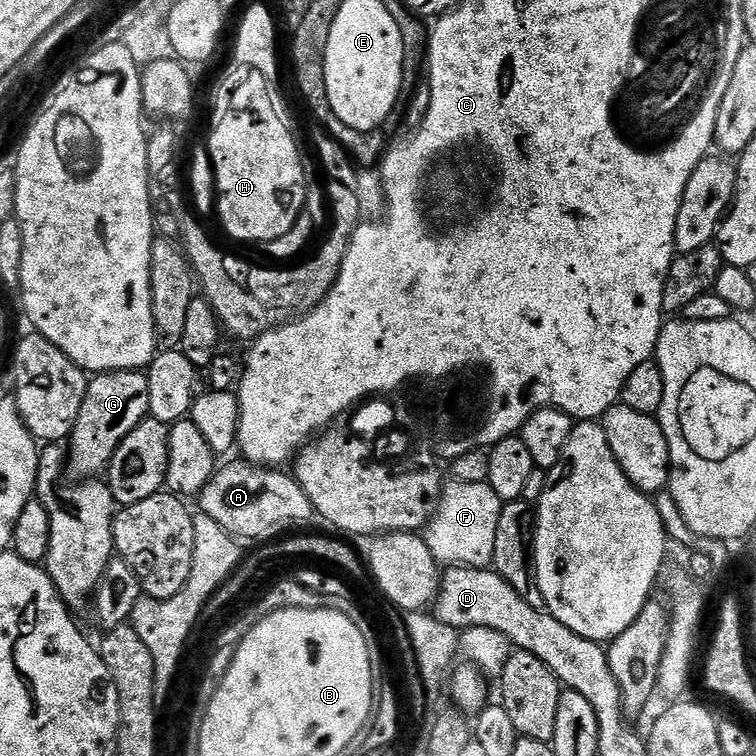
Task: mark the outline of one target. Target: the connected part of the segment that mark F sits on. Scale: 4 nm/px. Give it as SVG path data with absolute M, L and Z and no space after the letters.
M486 482L445 483L440 493L440 502L436 505L436 513L422 532L424 542L437 564L454 568L489 567L494 552L494 534L498 534L498 518L504 505L505 501L500 500Z

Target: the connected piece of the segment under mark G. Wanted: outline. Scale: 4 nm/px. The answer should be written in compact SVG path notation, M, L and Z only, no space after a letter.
M143 371L93 375L82 398L80 416L66 444L67 471L71 475L73 472L76 478L99 477L111 465L114 450L118 450L122 438L144 423L148 416L149 402L150 386Z

